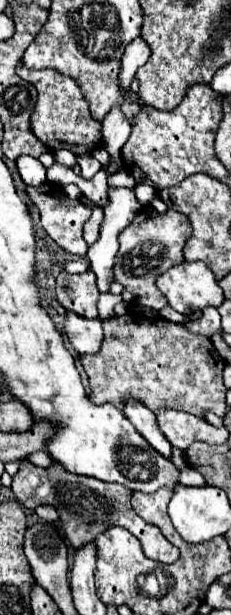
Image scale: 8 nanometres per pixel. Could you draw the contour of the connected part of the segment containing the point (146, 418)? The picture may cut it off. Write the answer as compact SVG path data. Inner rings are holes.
M129 399L125 403L125 409L123 409L125 417L135 425L135 429L149 441L149 445L161 453L163 457L171 457L171 445L169 441L163 437L163 433L159 431L157 427L157 421L155 421L155 413L151 409L147 409L145 405L141 405L139 401L133 401Z

